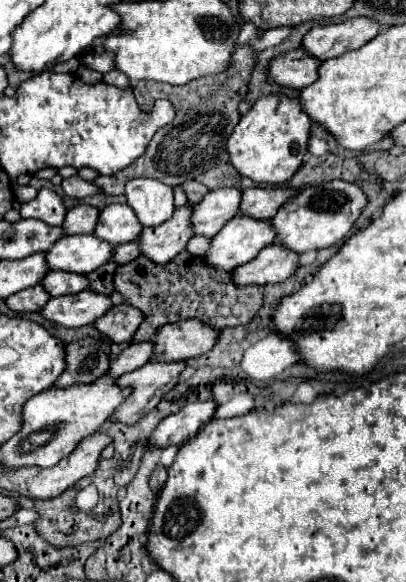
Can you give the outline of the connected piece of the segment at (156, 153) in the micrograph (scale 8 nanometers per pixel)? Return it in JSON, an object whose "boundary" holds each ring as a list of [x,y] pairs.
{"boundary":[[[240,46],[232,52],[230,66],[226,68],[226,72],[220,72],[220,76],[204,76],[184,86],[168,86],[154,80],[136,82],[134,96],[144,112],[152,110],[156,98],[170,98],[176,108],[176,118],[172,124],[166,124],[154,134],[144,156],[140,156],[140,160],[134,160],[128,168],[124,168],[124,172],[116,172],[112,176],[98,176],[94,184],[100,188],[100,192],[118,196],[124,192],[126,180],[132,178],[154,178],[168,186],[178,186],[184,180],[194,180],[198,174],[212,168],[226,154],[226,140],[232,134],[236,122],[240,120],[238,104],[248,90],[254,58],[254,50],[250,50],[248,46]]]}

